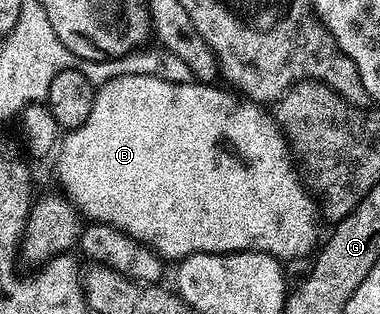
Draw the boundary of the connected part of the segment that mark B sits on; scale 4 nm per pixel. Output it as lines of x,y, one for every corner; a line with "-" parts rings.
143,74
116,76
113,80
106,80
96,89
97,97
91,106
91,115
87,117
87,122
83,122
83,126
66,131
60,141
61,173
58,174
57,180
65,187
62,188
64,195
68,196
82,217
98,224
110,224
131,234
131,238
152,248
166,261
180,262
185,257
200,252
265,252
282,262
297,260
305,255
308,257
319,244
319,204
309,189
303,186
302,177
295,171
295,161
287,147
285,135
279,131
276,120
262,105
253,100
246,100
244,96
228,87
217,87
216,83
176,84
158,76

